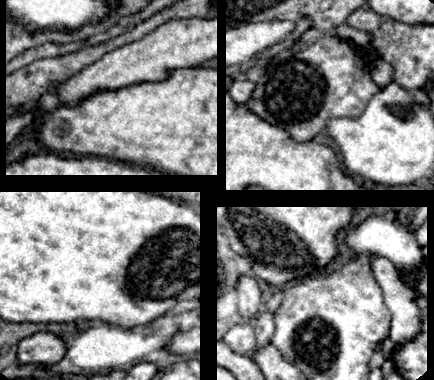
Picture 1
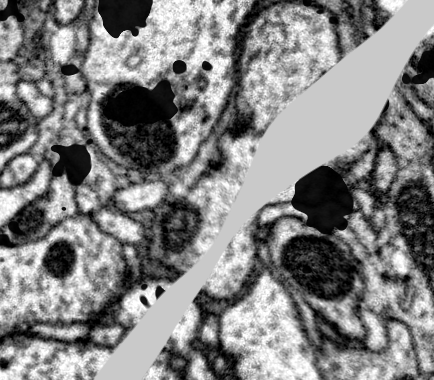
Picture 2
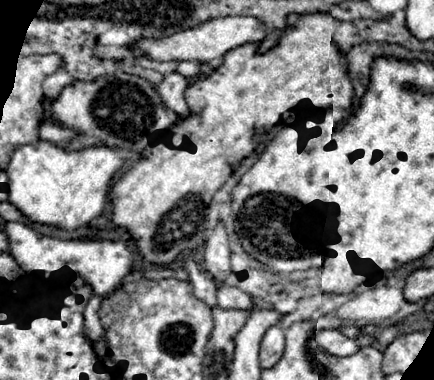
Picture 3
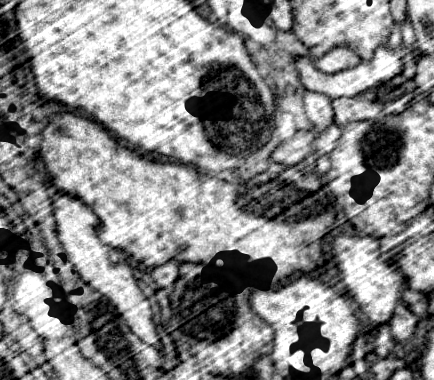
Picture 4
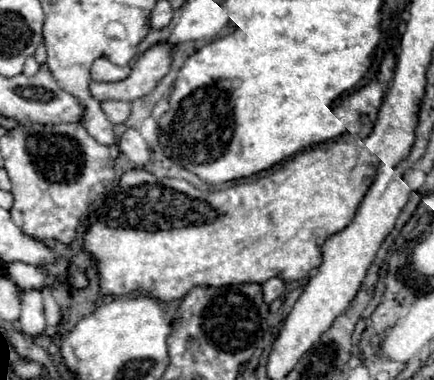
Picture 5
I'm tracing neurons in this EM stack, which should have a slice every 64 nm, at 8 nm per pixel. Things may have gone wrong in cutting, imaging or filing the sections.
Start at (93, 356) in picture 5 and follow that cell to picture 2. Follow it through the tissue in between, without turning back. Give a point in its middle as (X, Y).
(259, 333)

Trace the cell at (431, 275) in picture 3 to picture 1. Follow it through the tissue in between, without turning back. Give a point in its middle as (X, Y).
(45, 347)

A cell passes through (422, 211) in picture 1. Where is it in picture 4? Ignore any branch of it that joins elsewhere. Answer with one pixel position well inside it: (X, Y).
(384, 341)

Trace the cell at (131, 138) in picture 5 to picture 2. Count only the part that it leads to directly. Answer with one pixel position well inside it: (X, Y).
(136, 197)

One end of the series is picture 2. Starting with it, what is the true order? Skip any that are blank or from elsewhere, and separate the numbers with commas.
2, 3, 4, 1, 5

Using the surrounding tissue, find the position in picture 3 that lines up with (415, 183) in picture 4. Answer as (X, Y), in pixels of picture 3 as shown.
(128, 354)

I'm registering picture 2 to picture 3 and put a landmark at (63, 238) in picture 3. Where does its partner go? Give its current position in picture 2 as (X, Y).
(210, 362)

